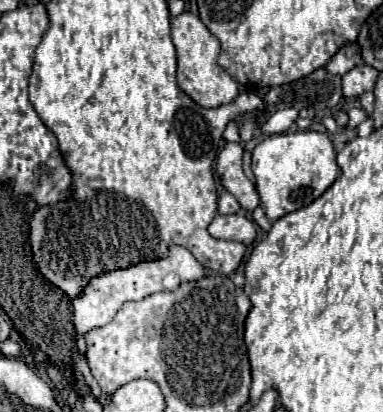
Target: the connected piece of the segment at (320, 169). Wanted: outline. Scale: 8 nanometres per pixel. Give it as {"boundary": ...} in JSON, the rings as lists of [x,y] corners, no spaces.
{"boundary":[[[296,131],[266,137],[252,151],[252,171],[266,217],[272,221],[310,205],[340,177],[336,151],[330,137],[316,131]]]}

